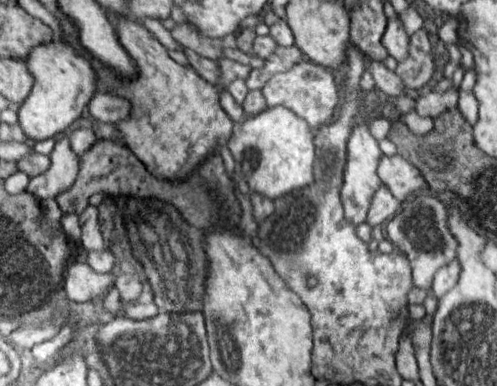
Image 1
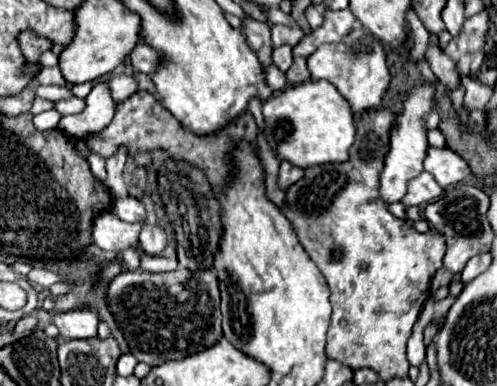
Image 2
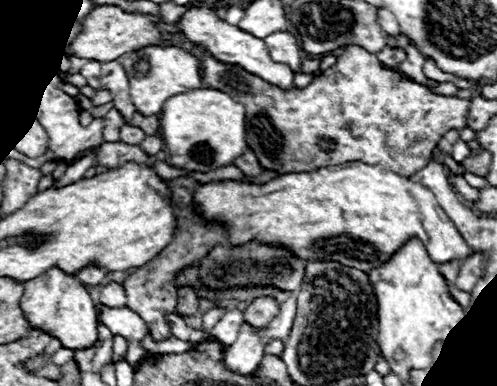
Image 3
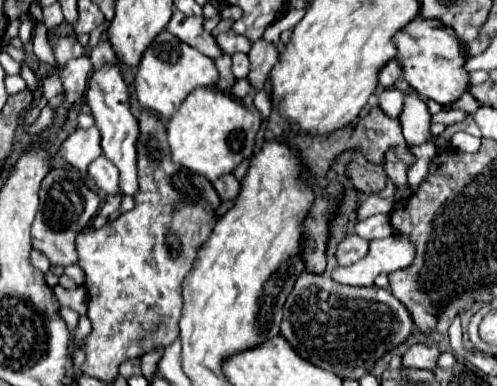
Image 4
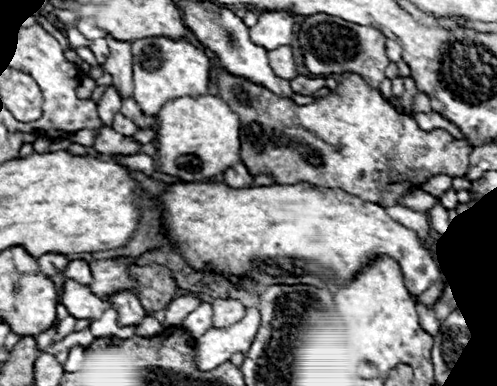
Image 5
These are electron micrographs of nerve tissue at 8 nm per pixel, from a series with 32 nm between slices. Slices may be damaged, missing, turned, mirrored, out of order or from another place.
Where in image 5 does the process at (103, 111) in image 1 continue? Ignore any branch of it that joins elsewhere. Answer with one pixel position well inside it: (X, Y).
(51, 265)

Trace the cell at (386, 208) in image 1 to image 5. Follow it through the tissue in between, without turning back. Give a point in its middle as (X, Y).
(282, 63)

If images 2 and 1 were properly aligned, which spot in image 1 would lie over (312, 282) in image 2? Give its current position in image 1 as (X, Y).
(292, 305)

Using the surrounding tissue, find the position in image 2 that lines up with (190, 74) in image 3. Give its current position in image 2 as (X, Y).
(363, 100)

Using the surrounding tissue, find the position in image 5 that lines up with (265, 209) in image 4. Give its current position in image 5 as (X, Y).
(235, 220)

